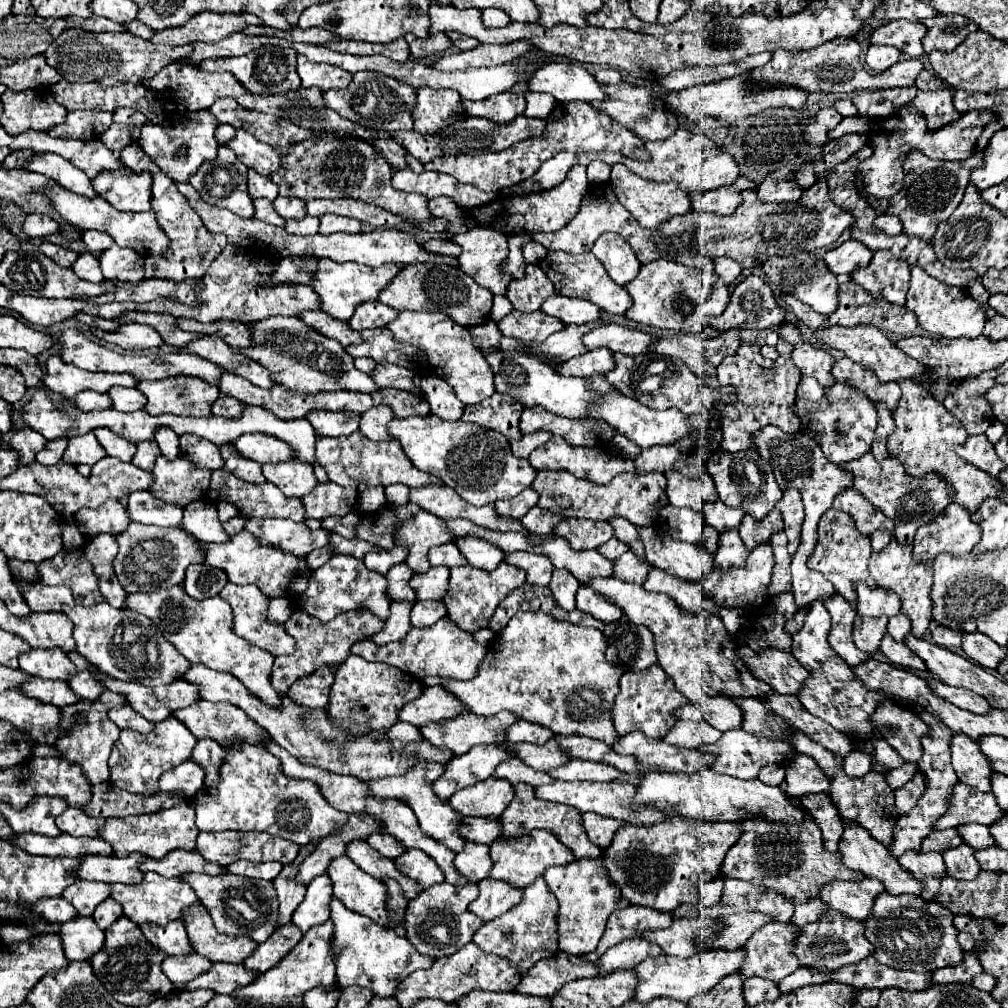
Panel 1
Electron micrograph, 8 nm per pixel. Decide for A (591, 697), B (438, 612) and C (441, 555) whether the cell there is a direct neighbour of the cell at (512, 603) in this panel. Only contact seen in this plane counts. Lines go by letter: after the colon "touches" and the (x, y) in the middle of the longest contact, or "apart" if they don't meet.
A: touches (554, 619)
B: apart
C: apart

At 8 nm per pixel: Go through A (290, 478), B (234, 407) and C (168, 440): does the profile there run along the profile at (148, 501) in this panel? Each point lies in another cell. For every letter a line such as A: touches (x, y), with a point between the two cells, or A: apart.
A: apart
B: apart
C: apart

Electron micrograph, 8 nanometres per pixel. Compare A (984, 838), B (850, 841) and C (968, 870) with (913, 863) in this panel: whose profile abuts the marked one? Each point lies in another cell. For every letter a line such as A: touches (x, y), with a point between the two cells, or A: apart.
A: apart
B: touches (911, 875)
C: touches (944, 863)

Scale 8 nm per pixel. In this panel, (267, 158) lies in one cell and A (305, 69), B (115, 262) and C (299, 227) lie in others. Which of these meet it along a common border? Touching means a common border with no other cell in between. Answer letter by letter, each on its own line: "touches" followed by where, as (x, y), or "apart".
A: apart
B: apart
C: apart

